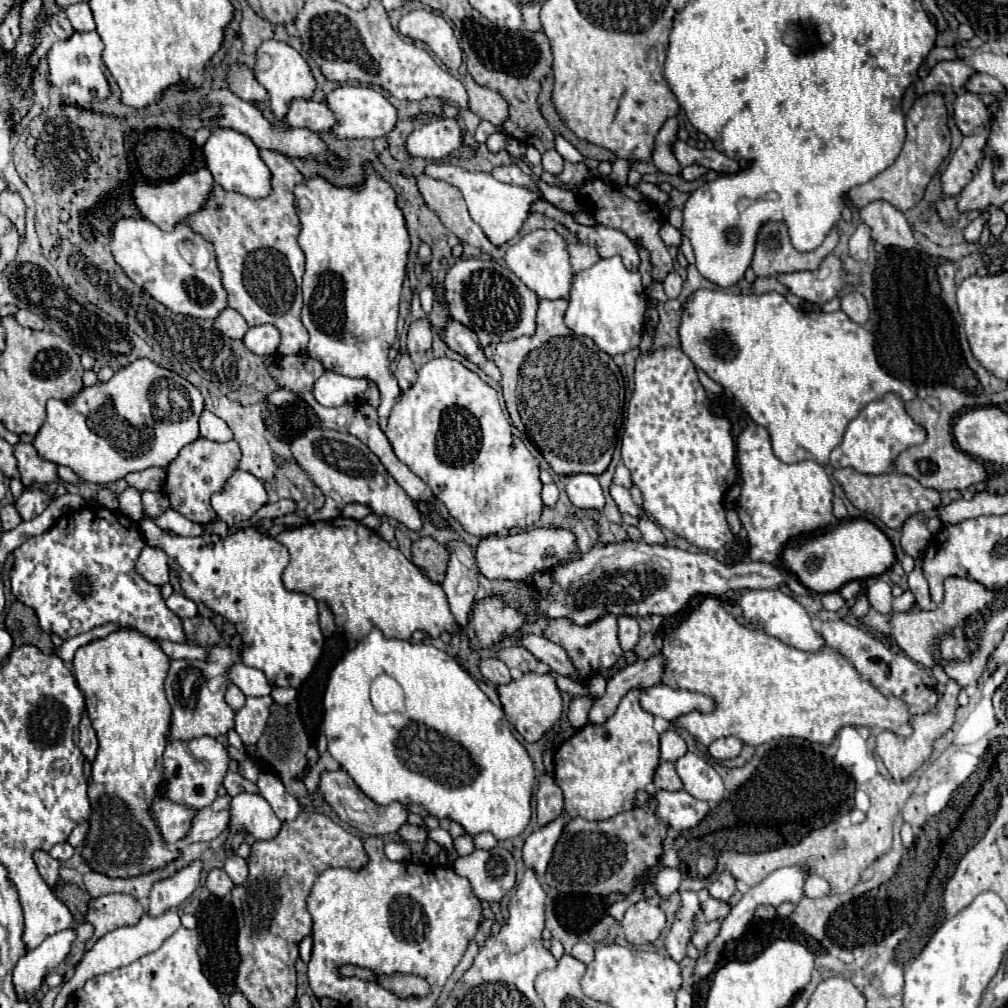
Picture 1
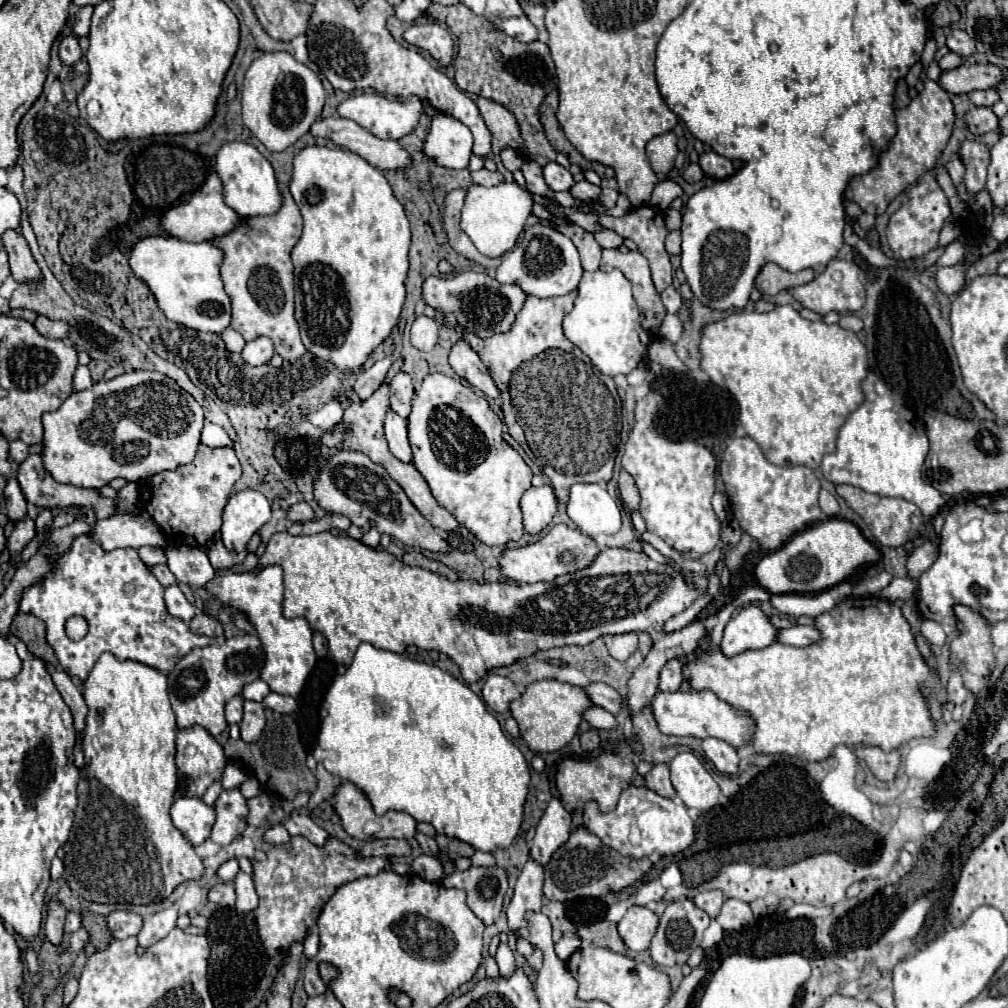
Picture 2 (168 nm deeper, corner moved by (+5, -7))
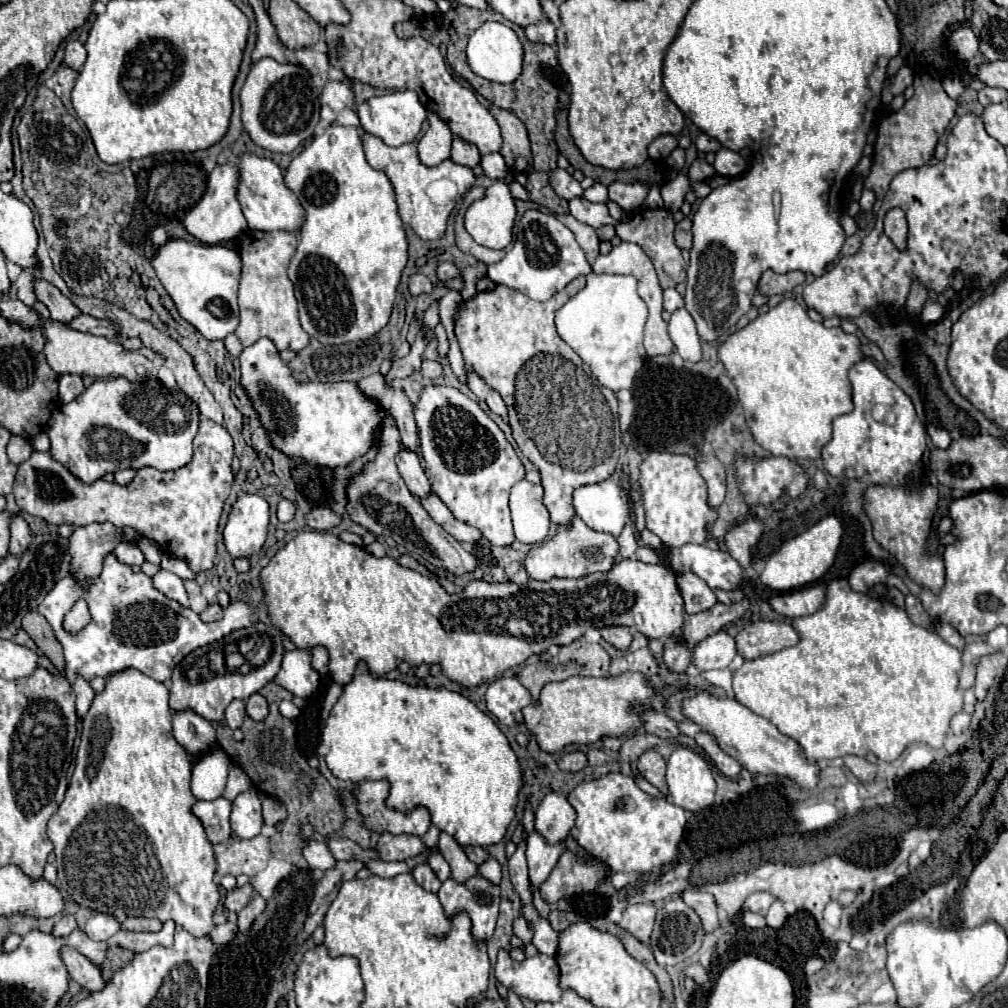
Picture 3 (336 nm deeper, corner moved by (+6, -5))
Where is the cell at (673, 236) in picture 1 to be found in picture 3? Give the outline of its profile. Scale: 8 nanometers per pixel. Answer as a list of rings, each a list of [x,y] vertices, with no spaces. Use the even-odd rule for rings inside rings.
[[[686,216],[680,224],[676,224],[676,244],[684,250],[692,248],[692,218]]]

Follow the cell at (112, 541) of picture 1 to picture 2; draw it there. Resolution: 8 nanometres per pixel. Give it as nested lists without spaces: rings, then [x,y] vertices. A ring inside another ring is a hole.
[[[81,534],[79,538],[75,538],[75,542],[71,544],[71,550],[67,550],[67,554],[63,554],[63,558],[59,558],[59,562],[55,562],[55,566],[37,584],[31,584],[27,586],[27,590],[23,590],[19,598],[19,610],[33,614],[47,624],[47,642],[55,650],[61,666],[69,670],[73,676],[77,676],[79,680],[87,678],[93,664],[103,652],[113,652],[119,660],[143,662],[167,674],[193,648],[207,646],[211,642],[209,636],[193,634],[183,620],[173,618],[167,612],[165,602],[163,602],[163,586],[147,570],[137,550],[119,548],[119,550],[107,552],[99,546],[99,542],[95,542],[95,538],[91,538],[91,534]],[[71,616],[81,616],[89,624],[89,632],[79,642],[71,640],[65,634],[65,624]]]

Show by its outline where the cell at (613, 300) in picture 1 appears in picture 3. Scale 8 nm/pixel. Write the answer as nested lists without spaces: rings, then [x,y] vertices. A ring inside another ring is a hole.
[[[588,274],[586,286],[574,294],[554,318],[558,336],[584,360],[600,386],[618,392],[630,388],[636,372],[644,366],[646,350],[642,332],[648,308],[638,296],[634,276],[624,274]]]

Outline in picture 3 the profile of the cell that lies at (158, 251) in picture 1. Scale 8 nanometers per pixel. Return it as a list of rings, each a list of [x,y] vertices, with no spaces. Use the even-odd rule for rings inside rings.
[[[186,240],[166,242],[154,256],[152,266],[164,284],[166,292],[176,302],[176,308],[184,320],[188,320],[208,340],[224,340],[238,326],[238,280],[240,280],[240,256],[226,246],[192,244]]]

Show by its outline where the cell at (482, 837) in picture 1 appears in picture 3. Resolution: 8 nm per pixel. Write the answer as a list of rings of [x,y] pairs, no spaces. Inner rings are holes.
[[[488,858],[488,860],[480,866],[480,874],[482,874],[486,880],[490,880],[492,884],[498,884],[500,878],[502,878],[502,874],[500,874],[500,864],[498,864],[494,858]]]

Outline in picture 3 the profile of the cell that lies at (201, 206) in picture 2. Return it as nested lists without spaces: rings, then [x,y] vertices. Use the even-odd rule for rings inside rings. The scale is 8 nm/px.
[[[228,164],[216,166],[214,172],[210,174],[210,180],[208,180],[208,186],[206,186],[206,192],[204,192],[202,200],[186,214],[184,228],[192,236],[196,236],[200,242],[204,242],[204,244],[228,242],[228,240],[236,238],[238,234],[242,234],[248,228],[246,218],[242,216],[238,198],[236,198],[238,178],[240,178],[240,172],[238,172],[236,166],[228,166]]]

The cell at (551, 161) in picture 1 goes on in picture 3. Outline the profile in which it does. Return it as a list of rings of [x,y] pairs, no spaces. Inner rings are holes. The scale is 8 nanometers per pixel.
[[[558,168],[558,170],[554,170],[552,172],[552,176],[550,176],[550,184],[552,184],[552,188],[556,190],[556,194],[560,196],[560,198],[564,198],[564,200],[572,200],[572,198],[580,198],[582,196],[582,186],[566,172],[566,170],[562,170],[562,168]]]

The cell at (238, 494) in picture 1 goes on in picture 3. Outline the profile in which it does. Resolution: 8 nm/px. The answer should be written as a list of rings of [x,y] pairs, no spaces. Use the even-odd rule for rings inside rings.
[[[242,494],[230,512],[224,528],[224,544],[232,558],[258,554],[268,534],[268,502],[256,494]]]

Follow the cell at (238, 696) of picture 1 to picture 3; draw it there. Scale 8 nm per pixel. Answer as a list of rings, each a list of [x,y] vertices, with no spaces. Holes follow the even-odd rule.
[[[232,700],[230,706],[226,708],[226,722],[232,730],[240,728],[242,722],[246,718],[246,708],[244,708],[244,702],[242,700]]]

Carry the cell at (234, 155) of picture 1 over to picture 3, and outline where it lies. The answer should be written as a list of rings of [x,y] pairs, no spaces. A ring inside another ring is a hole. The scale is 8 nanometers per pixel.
[[[254,154],[240,156],[240,186],[238,186],[238,200],[242,206],[242,214],[248,222],[250,230],[262,232],[300,232],[304,224],[304,208],[300,206],[298,198],[290,188],[284,184],[282,170],[268,158],[258,158]]]

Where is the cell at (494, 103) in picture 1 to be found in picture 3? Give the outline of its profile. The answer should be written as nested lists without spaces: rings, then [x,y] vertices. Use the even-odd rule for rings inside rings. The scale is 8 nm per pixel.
[[[498,106],[490,108],[490,114],[496,118],[502,130],[504,146],[502,156],[506,160],[508,168],[514,168],[514,174],[530,174],[532,172],[532,152],[530,152],[530,140],[526,134],[524,122],[510,110],[502,110]]]

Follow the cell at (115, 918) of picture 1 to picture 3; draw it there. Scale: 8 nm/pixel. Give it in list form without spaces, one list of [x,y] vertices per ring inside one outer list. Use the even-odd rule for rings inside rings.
[[[126,918],[122,922],[122,928],[132,932],[158,932],[162,928],[162,922],[154,918]]]

